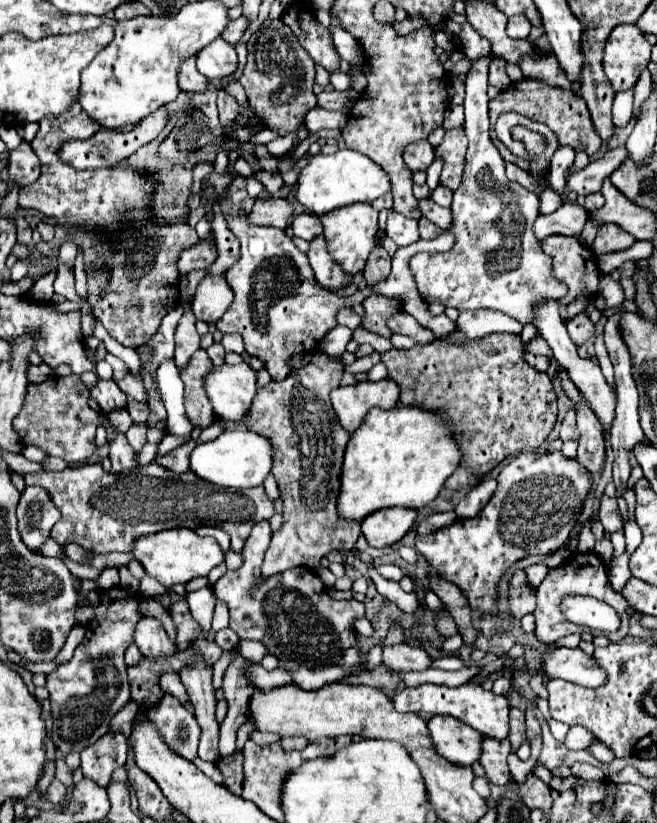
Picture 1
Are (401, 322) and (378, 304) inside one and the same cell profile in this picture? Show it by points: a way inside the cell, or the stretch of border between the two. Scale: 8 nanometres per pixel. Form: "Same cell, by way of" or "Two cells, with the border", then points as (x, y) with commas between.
Two cells, with the border (393, 334), (390, 327), (387, 326), (387, 320), (390, 320), (391, 316), (395, 315), (395, 312), (400, 312), (402, 310)

